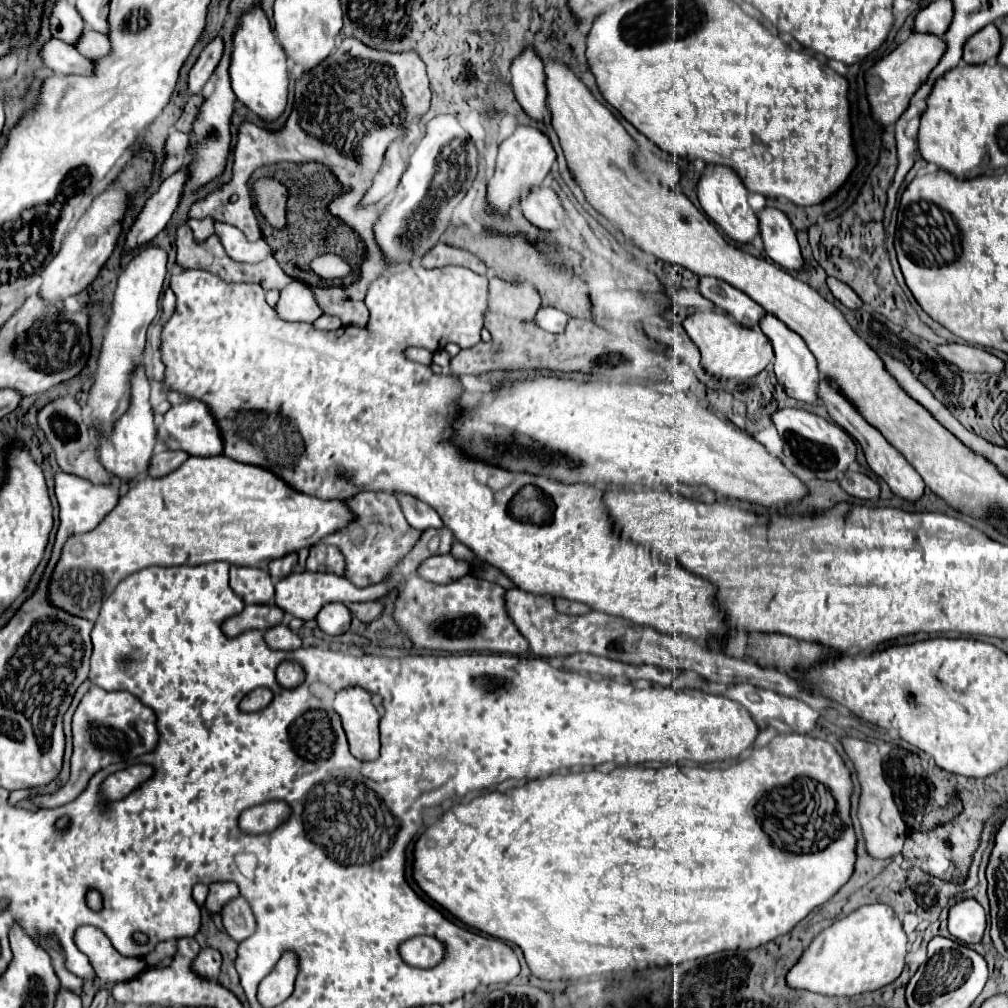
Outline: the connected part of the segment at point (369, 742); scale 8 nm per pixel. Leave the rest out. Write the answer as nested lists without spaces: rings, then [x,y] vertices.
[[[348,687],[336,695],[332,707],[342,719],[352,755],[360,761],[378,759],[380,715],[372,703],[372,695],[366,689]]]

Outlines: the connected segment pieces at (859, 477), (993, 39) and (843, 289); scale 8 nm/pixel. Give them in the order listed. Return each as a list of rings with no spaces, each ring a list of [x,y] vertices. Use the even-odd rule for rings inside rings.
[[[846,471],[844,477],[840,479],[840,487],[856,499],[878,499],[880,495],[880,485],[864,473]]]
[[[986,25],[982,31],[974,33],[964,45],[962,59],[966,63],[986,63],[1000,51],[1000,33],[994,25]]]
[[[828,277],[828,287],[830,287],[832,295],[834,295],[844,307],[848,307],[848,309],[860,309],[860,307],[862,307],[860,297],[858,297],[846,283],[842,283],[842,281],[834,279],[834,277]]]

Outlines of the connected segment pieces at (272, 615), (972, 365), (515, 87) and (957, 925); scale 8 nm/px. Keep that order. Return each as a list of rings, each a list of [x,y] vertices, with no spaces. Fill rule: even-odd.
[[[274,603],[270,605],[246,605],[242,613],[238,613],[236,617],[230,617],[226,625],[222,625],[222,631],[228,637],[236,637],[238,633],[250,631],[250,629],[258,629],[258,631],[266,631],[274,625],[280,625],[284,621],[284,611],[280,607],[276,607]]]
[[[936,345],[936,353],[960,367],[962,371],[980,371],[980,373],[1000,373],[1004,369],[1004,361],[994,357],[992,353],[972,347],[972,345]]]
[[[524,51],[518,59],[514,59],[510,71],[512,91],[526,115],[534,121],[550,125],[550,107],[546,107],[544,63],[532,51]]]
[[[964,899],[950,909],[948,931],[964,945],[980,943],[986,931],[986,913],[974,899]]]

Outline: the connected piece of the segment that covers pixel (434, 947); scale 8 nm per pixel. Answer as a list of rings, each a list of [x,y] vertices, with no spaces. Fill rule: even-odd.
[[[430,935],[412,937],[406,943],[400,945],[402,959],[412,967],[436,967],[442,957],[446,957],[446,945],[442,945],[440,939]]]

